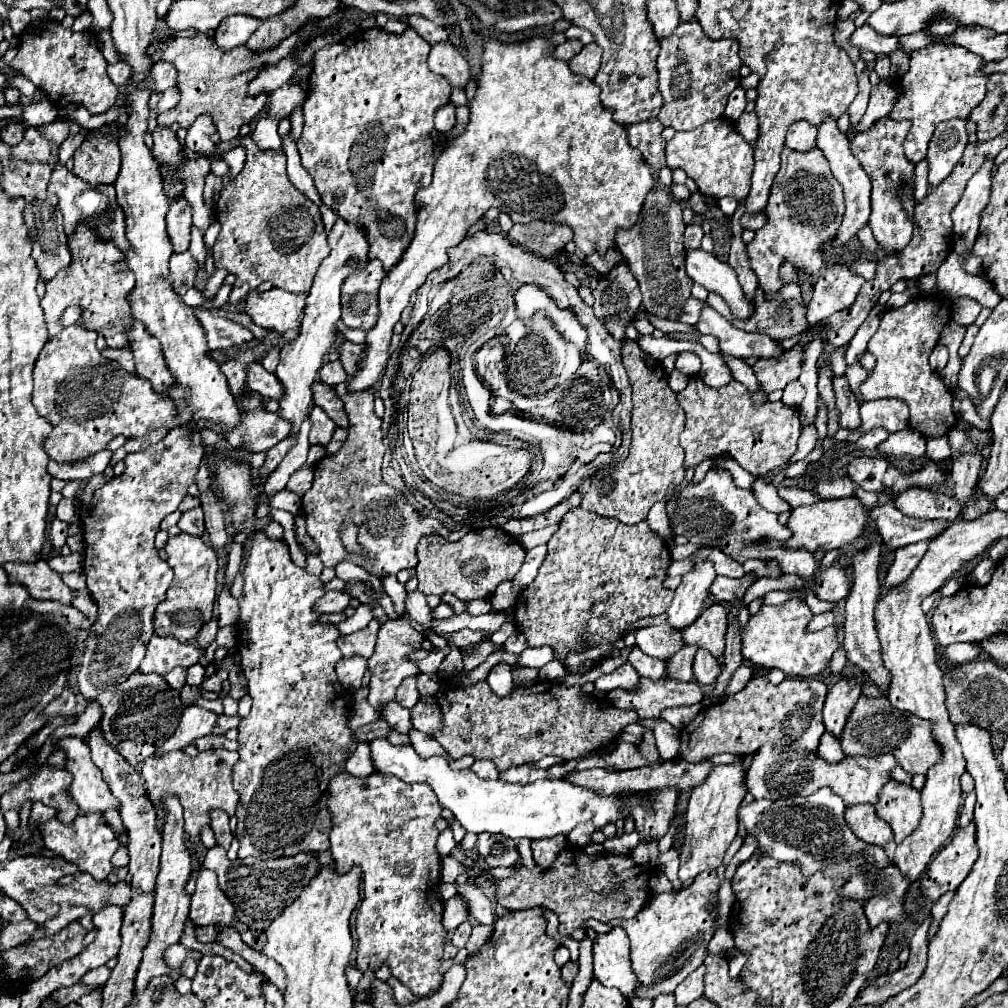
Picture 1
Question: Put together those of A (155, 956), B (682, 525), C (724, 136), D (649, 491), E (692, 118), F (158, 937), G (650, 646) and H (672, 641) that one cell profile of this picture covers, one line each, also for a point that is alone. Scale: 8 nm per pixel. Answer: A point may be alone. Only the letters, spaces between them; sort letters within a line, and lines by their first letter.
A F
B
C
D
E
G H

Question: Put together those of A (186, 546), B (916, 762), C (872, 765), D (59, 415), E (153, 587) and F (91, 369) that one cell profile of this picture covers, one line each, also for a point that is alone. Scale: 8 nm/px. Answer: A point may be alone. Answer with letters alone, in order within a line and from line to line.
A
B
C
D F
E

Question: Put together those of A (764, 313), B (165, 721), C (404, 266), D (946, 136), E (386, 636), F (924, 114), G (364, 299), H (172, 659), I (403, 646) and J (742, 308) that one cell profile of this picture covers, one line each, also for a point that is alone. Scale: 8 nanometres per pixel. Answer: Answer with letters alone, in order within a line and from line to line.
A
B
C
D
E I
F
G
H
J

